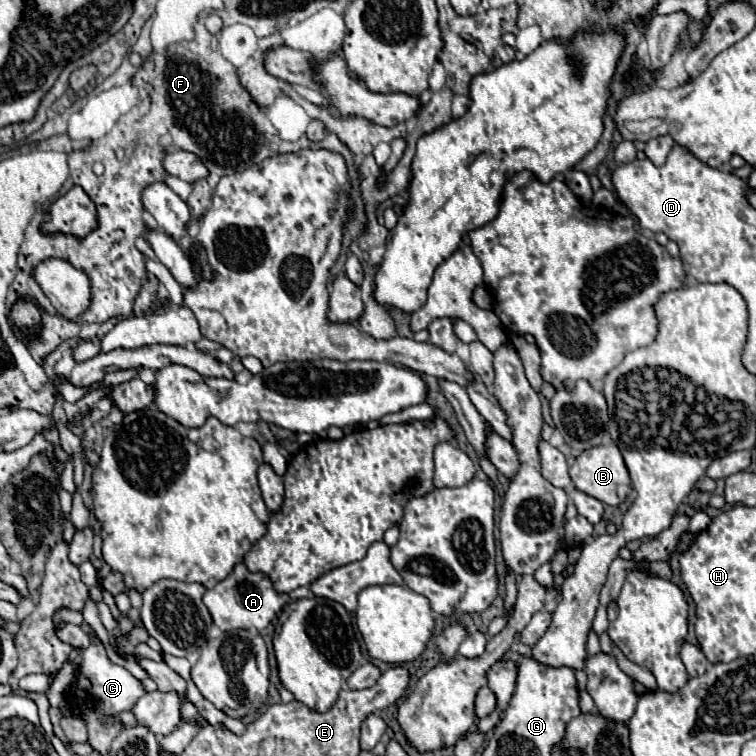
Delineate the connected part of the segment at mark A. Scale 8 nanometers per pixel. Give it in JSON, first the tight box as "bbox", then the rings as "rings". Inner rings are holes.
{"bbox":[203,562,289,630],"rings":[[[239,562],[237,568],[225,580],[221,580],[217,586],[213,586],[211,590],[205,592],[203,602],[209,608],[209,612],[213,616],[213,622],[221,630],[233,630],[233,628],[263,630],[271,624],[271,620],[277,616],[277,612],[289,602],[289,596],[275,592],[271,580],[265,574],[255,572],[251,576],[247,566],[243,562]]]}

